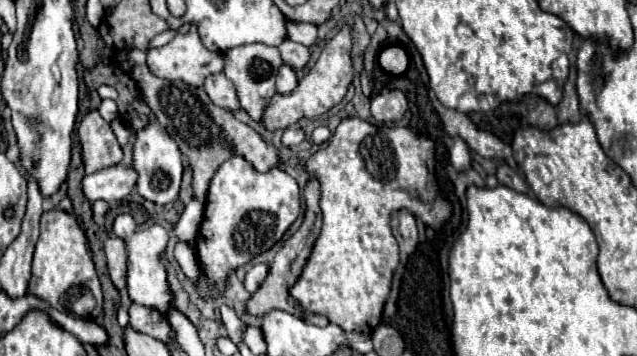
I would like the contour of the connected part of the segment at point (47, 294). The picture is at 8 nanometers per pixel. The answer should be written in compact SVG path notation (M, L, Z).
M51 209L43 213L41 217L41 235L35 245L33 277L29 283L29 291L59 311L73 311L71 303L79 295L83 295L85 289L91 291L95 299L95 307L97 307L97 299L101 299L101 283L99 283L95 263L89 253L87 237L83 229L79 227L75 213Z

